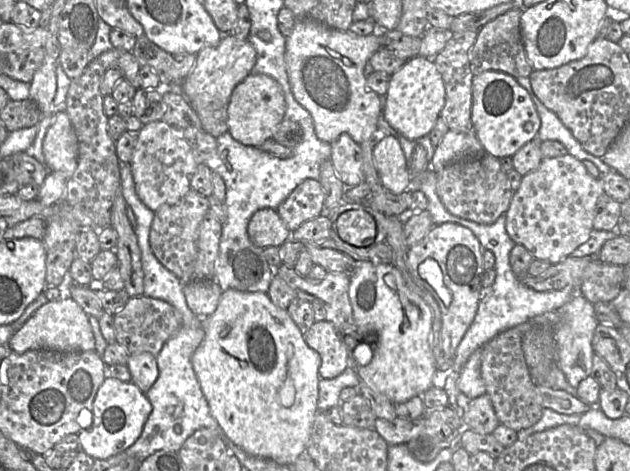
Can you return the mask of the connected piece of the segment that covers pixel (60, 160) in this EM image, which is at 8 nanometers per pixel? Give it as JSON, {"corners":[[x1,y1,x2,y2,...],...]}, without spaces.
{"corners":[[66,111,58,112,43,140,43,154,51,171,71,178,78,162,78,142]]}

